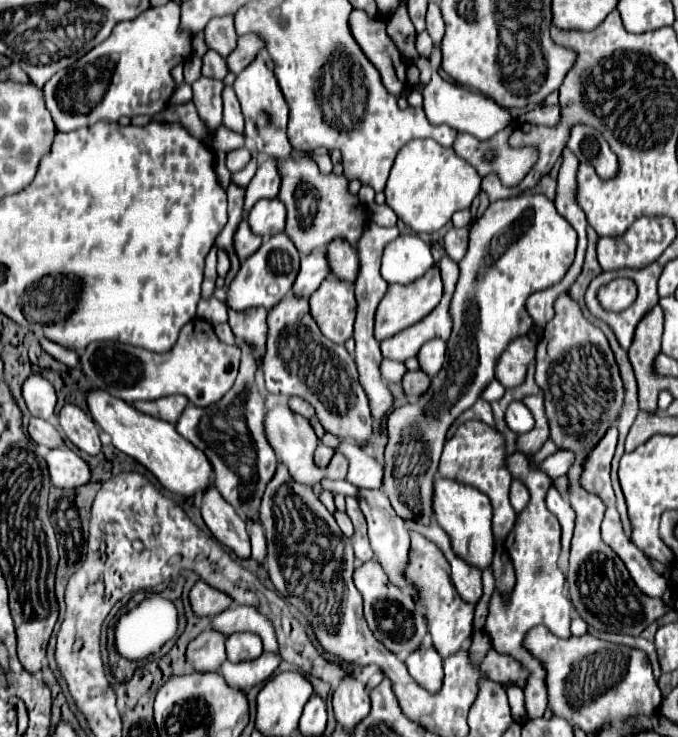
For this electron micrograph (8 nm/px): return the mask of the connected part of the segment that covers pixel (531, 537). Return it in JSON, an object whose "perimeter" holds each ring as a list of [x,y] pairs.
{"perimeter":[[[523,453],[509,455],[507,459],[509,471],[513,477],[519,477],[531,491],[531,501],[527,509],[521,513],[519,521],[515,523],[515,529],[509,533],[507,539],[507,553],[511,557],[511,563],[515,567],[515,587],[509,593],[509,599],[503,599],[499,591],[493,593],[493,605],[489,605],[489,615],[485,621],[485,633],[491,639],[491,645],[499,653],[509,653],[515,659],[523,661],[525,667],[529,667],[531,677],[525,687],[525,703],[529,711],[529,719],[543,717],[547,711],[547,689],[545,689],[545,667],[537,657],[533,657],[525,647],[525,635],[533,627],[547,627],[555,637],[569,639],[571,631],[571,611],[573,605],[571,601],[563,595],[563,585],[565,577],[557,567],[557,559],[561,553],[561,525],[553,513],[545,507],[545,493],[552,485],[549,477],[537,469],[531,467],[529,459]]]}

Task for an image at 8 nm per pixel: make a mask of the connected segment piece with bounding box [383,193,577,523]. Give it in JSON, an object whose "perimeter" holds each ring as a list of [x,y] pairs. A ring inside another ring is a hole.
{"perimeter":[[[521,193],[511,199],[501,199],[489,205],[483,217],[475,219],[469,231],[469,249],[467,255],[461,259],[459,269],[459,283],[451,303],[451,317],[453,317],[453,333],[447,341],[447,357],[443,369],[433,377],[431,389],[419,399],[419,403],[409,403],[405,407],[397,407],[389,419],[389,443],[385,451],[385,479],[383,491],[391,499],[393,507],[401,503],[413,509],[413,515],[423,523],[433,521],[433,479],[437,475],[439,457],[443,451],[445,435],[451,423],[469,409],[481,395],[481,391],[495,379],[495,365],[507,345],[521,335],[527,335],[533,327],[533,319],[525,309],[525,301],[531,293],[543,291],[561,281],[569,265],[575,257],[577,233],[565,219],[557,213],[553,201],[539,193]]]}

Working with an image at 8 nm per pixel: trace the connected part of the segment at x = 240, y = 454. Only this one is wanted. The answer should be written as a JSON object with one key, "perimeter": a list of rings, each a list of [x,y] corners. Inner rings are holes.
{"perimeter":[[[241,341],[239,347],[243,355],[233,389],[229,389],[229,393],[225,393],[221,401],[207,405],[205,409],[187,405],[175,429],[181,437],[191,441],[205,455],[209,455],[209,463],[213,465],[213,485],[219,489],[223,499],[231,503],[233,509],[243,519],[257,519],[265,485],[269,483],[269,479],[277,469],[277,457],[263,429],[267,395],[259,393],[259,379],[257,379],[259,365],[253,357],[253,349],[249,343]],[[245,469],[251,471],[249,477],[243,475]]]}

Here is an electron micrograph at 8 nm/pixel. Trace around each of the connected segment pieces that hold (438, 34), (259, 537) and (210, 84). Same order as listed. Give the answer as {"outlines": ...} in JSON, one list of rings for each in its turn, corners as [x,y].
{"outlines":[[[[433,1],[429,3],[429,11],[427,11],[427,33],[433,37],[433,43],[435,43],[433,59],[439,59],[439,45],[441,45],[441,39],[445,33],[445,23],[443,23],[439,5]]],[[[253,521],[253,523],[247,523],[247,529],[249,529],[249,537],[251,537],[251,547],[253,547],[251,557],[261,563],[265,559],[265,535],[263,535],[263,527],[261,527],[259,521]]],[[[201,77],[193,83],[193,103],[201,121],[213,135],[221,127],[221,113],[223,113],[223,101],[221,93],[225,89],[223,81]]]]}

